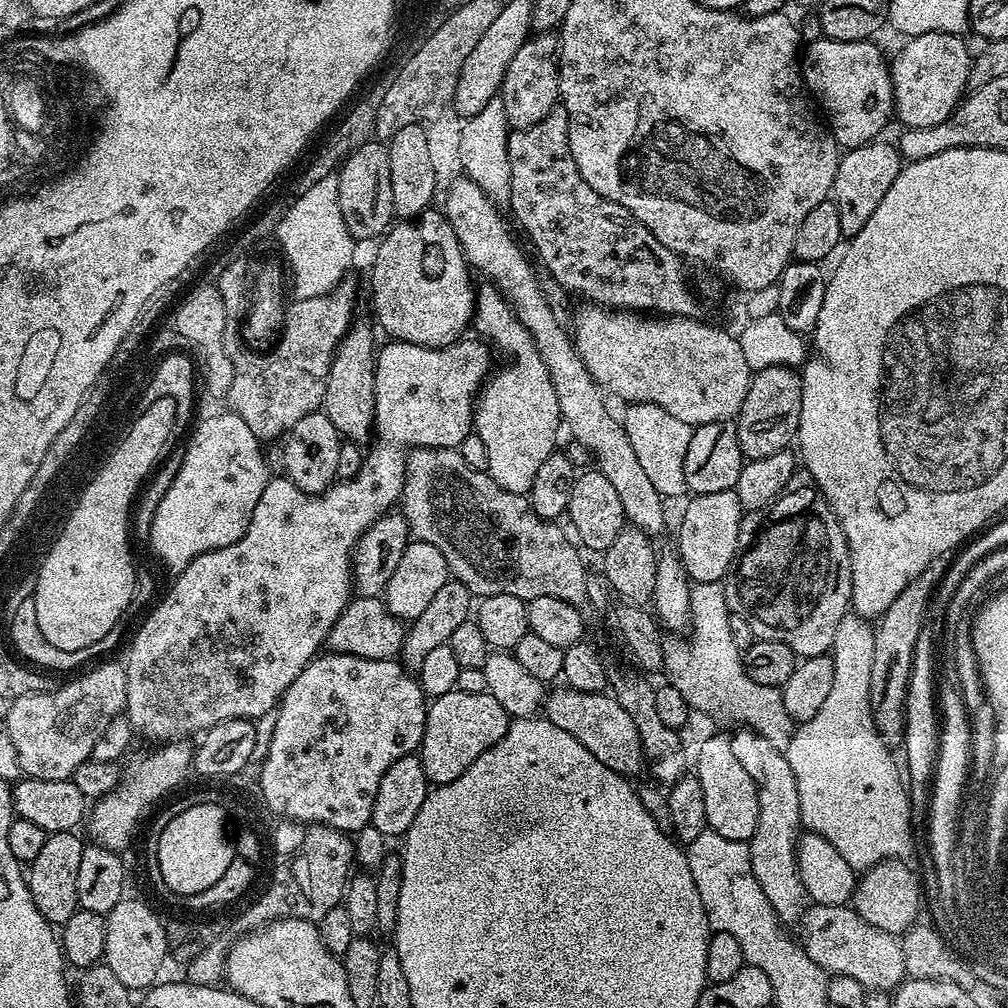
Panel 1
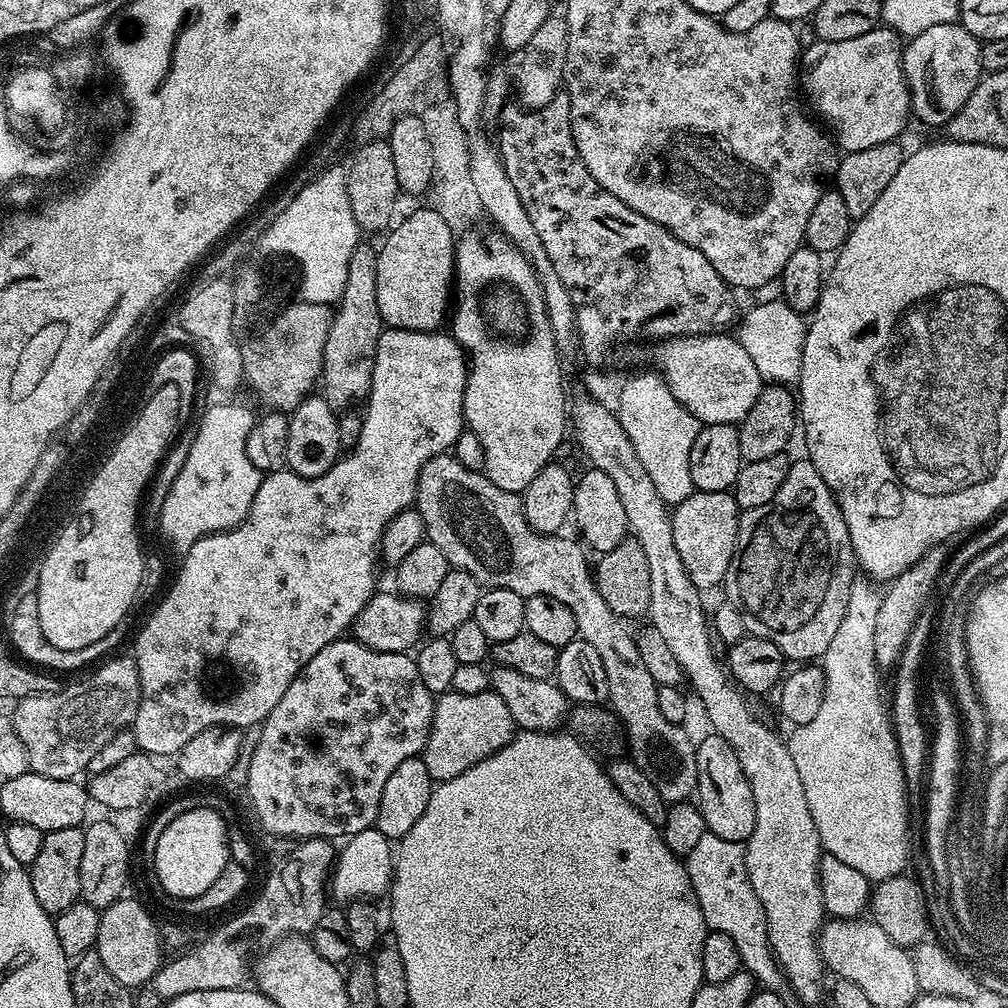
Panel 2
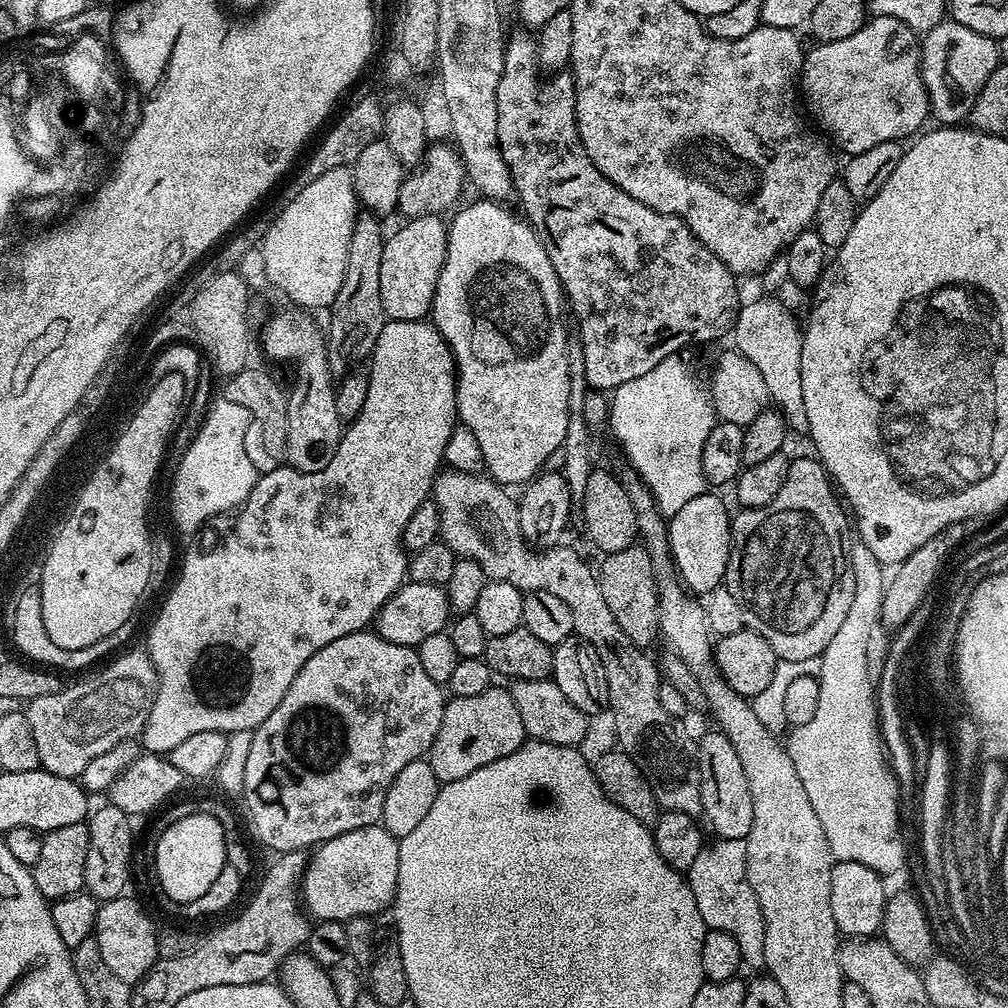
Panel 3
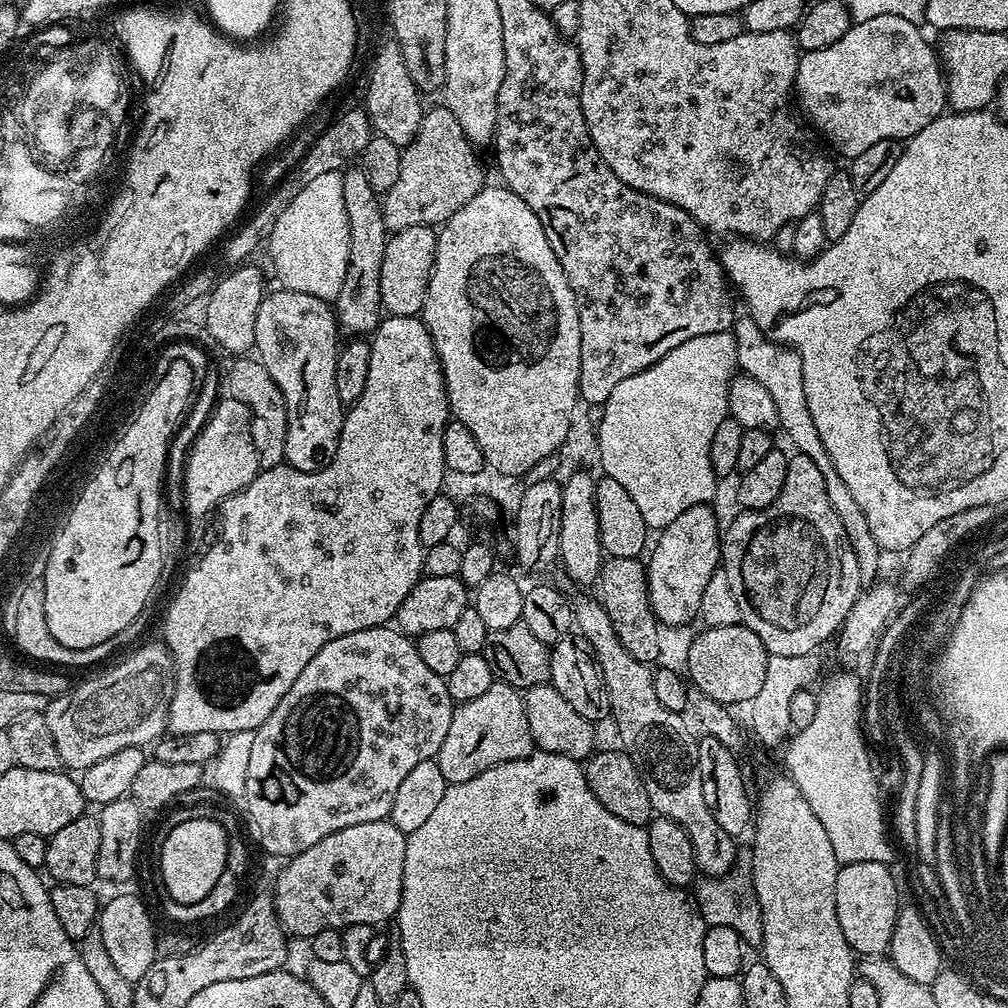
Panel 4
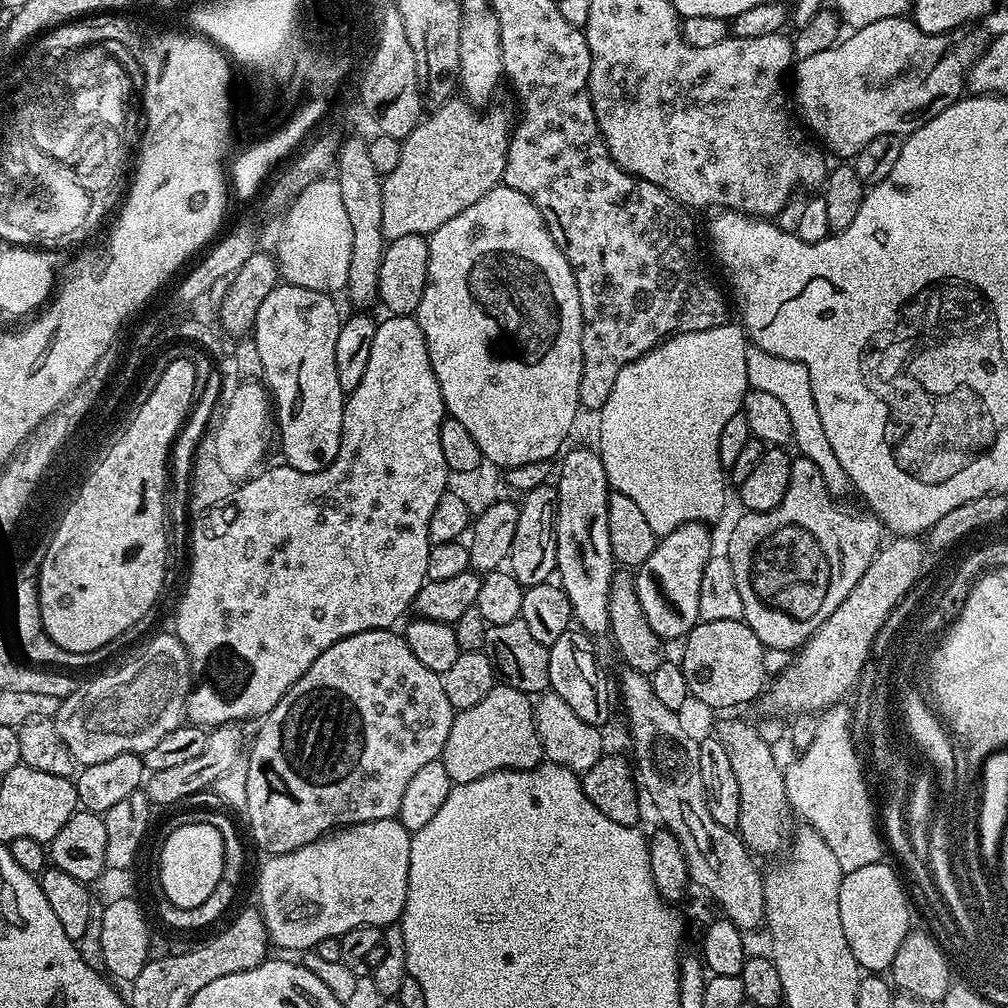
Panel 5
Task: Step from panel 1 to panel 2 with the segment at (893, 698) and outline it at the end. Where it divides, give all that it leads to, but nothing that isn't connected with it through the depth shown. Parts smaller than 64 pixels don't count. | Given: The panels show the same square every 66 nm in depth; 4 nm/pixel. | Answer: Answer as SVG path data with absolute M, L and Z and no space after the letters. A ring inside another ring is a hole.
M947 543L936 544L914 566L910 566L896 579L883 589L880 605L878 606L878 622L874 622L874 654L877 665L881 669L895 669L904 655L904 647L910 638L911 628L918 622L920 616L925 615L928 599L932 591L937 591L940 583L940 575L943 574L944 566L948 563L950 548Z

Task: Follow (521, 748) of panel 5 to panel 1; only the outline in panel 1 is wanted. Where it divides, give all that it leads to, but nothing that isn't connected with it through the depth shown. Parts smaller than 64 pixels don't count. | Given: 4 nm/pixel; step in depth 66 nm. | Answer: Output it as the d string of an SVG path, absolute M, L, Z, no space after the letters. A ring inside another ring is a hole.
M447 692L435 697L428 704L424 737L418 749L420 765L429 785L454 782L490 746L494 746L506 734L510 717L506 710L488 692L466 694Z

